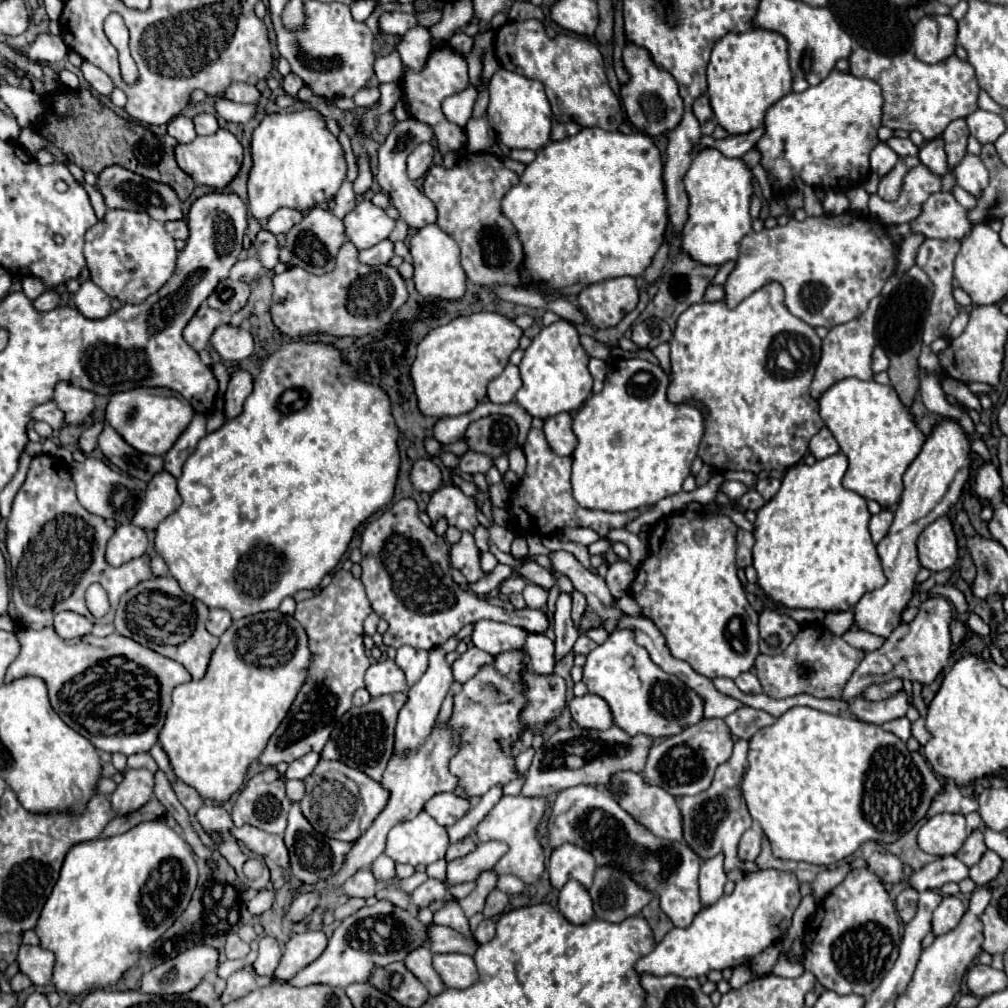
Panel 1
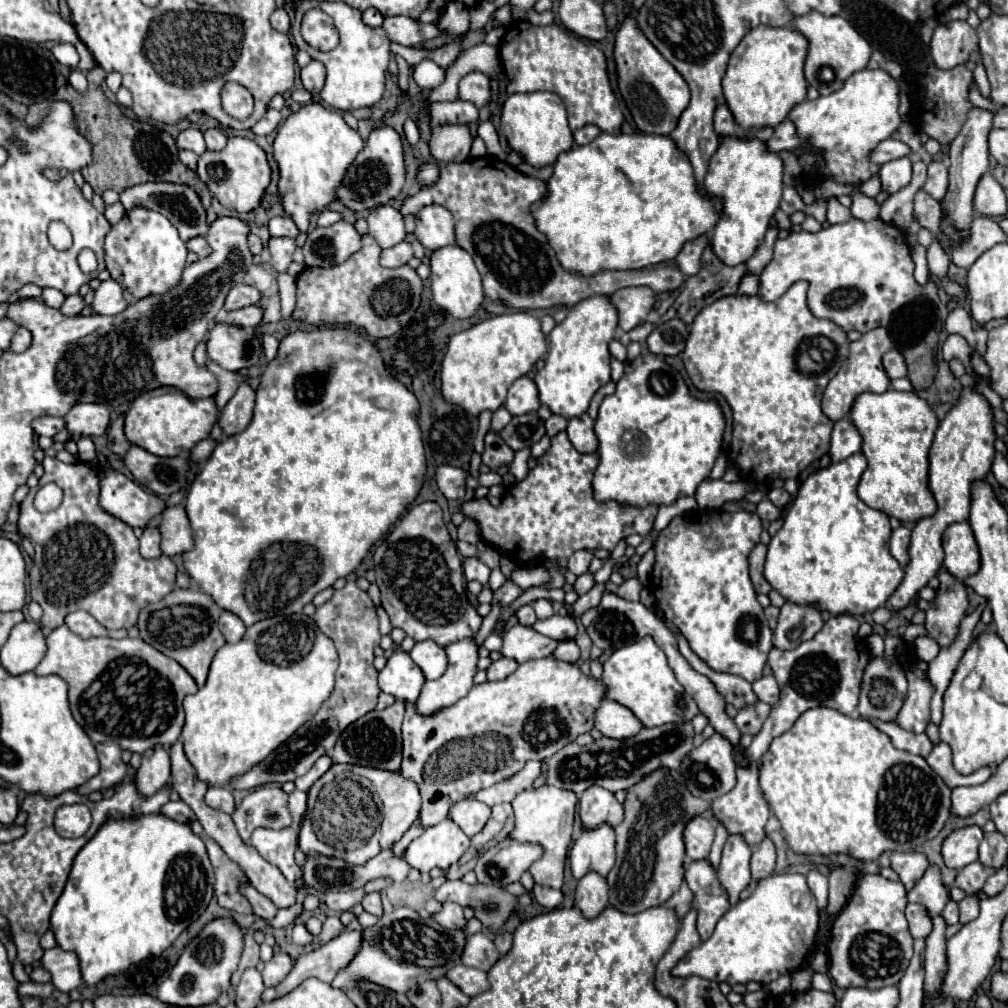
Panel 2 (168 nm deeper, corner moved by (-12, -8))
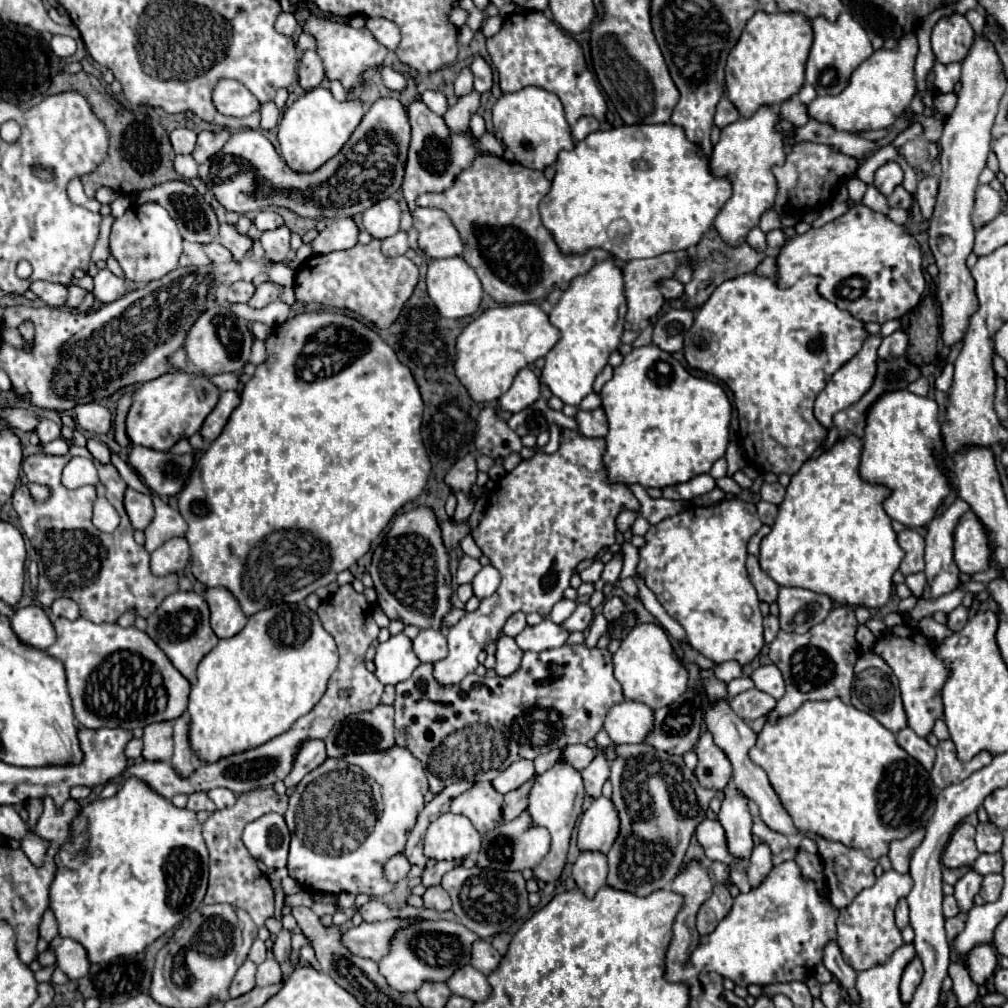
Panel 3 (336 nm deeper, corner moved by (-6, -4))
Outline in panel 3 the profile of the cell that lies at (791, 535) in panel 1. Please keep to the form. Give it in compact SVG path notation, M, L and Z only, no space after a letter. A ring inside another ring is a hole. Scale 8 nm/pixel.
M853 434L839 438L835 448L829 448L819 458L809 458L803 468L791 476L787 496L779 504L777 520L771 526L771 532L761 540L759 562L779 586L809 588L813 592L827 594L831 600L845 606L881 608L891 596L891 576L899 568L905 552L897 544L891 518L881 504L891 494L891 490L881 484L869 484L859 474L861 448L861 438Z

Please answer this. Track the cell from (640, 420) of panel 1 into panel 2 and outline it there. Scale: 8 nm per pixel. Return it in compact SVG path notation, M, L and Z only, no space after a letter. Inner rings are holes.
M643 352L641 356L637 356L635 360L629 360L625 362L625 374L623 378L617 382L617 390L613 396L607 396L599 408L599 418L595 420L595 436L599 440L599 448L597 448L597 454L599 454L599 466L595 470L595 476L593 476L593 498L601 504L605 502L619 502L621 506L635 506L635 508L645 508L645 506L661 506L661 504L675 504L679 498L685 498L685 496L695 496L695 490L697 486L709 476L719 452L721 452L721 440L723 440L723 430L725 430L725 418L723 418L723 412L719 408L719 404L715 400L697 400L691 396L685 380L681 378L681 374L669 366L667 362L659 360L659 356L655 354L649 354L649 352Z

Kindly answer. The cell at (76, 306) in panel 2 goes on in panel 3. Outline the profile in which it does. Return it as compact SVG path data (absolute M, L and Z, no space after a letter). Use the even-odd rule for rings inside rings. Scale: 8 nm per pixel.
M69 286L67 306L69 306L69 308L77 308L77 306L83 302L85 294L87 294L87 290L83 290L83 288L79 288L79 286Z

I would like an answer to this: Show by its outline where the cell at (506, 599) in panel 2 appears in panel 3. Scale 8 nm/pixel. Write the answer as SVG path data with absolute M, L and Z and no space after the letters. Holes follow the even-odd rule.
M561 430L561 446L557 452L535 452L533 458L523 460L515 470L507 472L499 480L489 502L491 508L487 508L483 520L473 530L473 540L491 560L491 564L501 572L501 584L493 596L481 600L475 612L465 612L459 624L447 632L449 654L435 664L433 672L441 684L459 684L467 674L475 672L479 666L479 652L499 638L505 620L515 612L539 612L541 616L547 616L551 608L563 600L563 592L569 588L569 580L575 574L577 564L585 558L597 556L603 546L611 546L615 542L617 514L623 510L639 510L637 498L625 484L607 482L605 464L601 464L603 454L603 438L583 438L573 430Z

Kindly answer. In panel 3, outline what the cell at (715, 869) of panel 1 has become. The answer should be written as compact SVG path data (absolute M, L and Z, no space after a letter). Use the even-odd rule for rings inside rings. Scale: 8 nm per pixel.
M731 782L723 788L723 800L719 810L719 822L727 834L727 846L733 856L739 856L743 862L749 860L753 850L753 836L751 836L751 814L747 806L749 798L735 788Z

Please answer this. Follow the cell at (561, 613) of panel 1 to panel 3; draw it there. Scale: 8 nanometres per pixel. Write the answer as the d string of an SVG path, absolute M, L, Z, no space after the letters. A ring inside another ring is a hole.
M619 552L619 554L615 554L615 556L605 564L605 570L603 570L603 574L601 574L601 580L595 582L595 588L601 590L605 582L611 582L611 584L613 584L613 582L619 578L619 574L621 574L621 566L623 566L623 554Z

